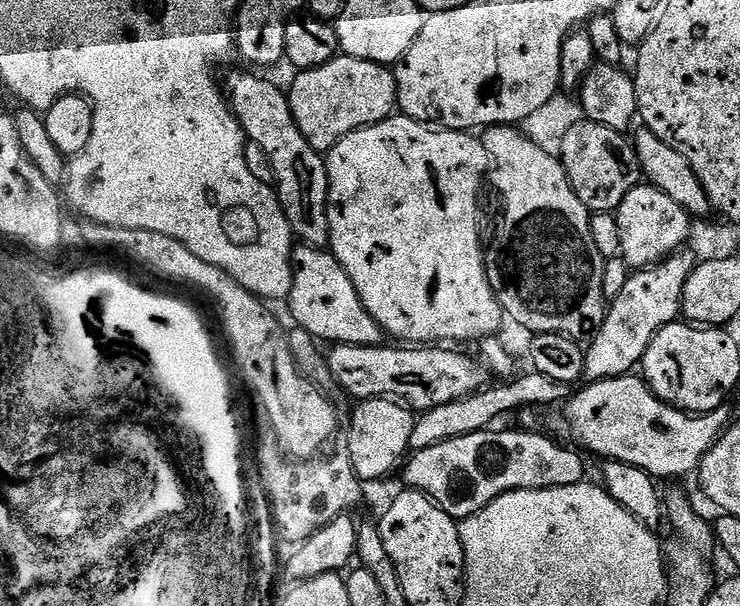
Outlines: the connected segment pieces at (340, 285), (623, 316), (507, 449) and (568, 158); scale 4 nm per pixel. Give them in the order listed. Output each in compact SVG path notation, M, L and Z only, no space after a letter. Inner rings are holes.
M300 246L292 254L292 285L286 301L286 307L296 319L295 327L301 332L308 332L317 341L329 340L329 345L357 344L371 348L385 339L384 329L374 322L371 314L362 306L350 274L342 270L331 251L322 248Z
M682 250L652 268L631 273L618 298L611 301L600 329L591 337L584 354L583 379L609 380L627 376L641 363L650 342L666 325L675 323L681 313L682 291L696 265L696 258Z
M485 430L466 434L462 438L450 438L438 442L426 450L412 452L402 468L404 480L408 483L405 485L413 492L420 492L423 496L430 497L441 510L459 522L478 514L490 502L494 502L494 498L507 492L574 486L585 479L583 460L585 457L575 447L572 447L573 449L563 448L562 445L555 444L550 437L543 436L543 431L540 430L534 432L523 430L515 430L516 432L496 431Z
M582 119L570 130L570 134L566 136L565 145L562 146L559 159L570 178L570 186L574 190L574 194L578 194L582 206L586 206L589 213L592 214L615 213L616 208L622 206L622 198L626 198L626 194L630 194L630 190L634 190L642 183L635 143L625 133L610 130L610 126L602 126L593 120Z

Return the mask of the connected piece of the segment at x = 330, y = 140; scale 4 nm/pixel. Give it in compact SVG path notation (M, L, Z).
M337 54L330 62L317 68L305 68L295 75L292 89L289 87L286 92L290 110L294 114L294 122L298 122L298 130L302 130L302 138L306 138L306 142L310 142L310 146L314 146L314 150L321 154L331 152L332 147L351 132L382 122L397 111L396 73L391 67L378 62L366 62L362 58Z

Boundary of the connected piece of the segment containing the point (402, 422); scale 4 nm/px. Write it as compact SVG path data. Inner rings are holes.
M361 400L355 405L352 412L352 425L348 428L348 448L346 454L359 474L361 481L380 480L388 476L392 471L401 467L402 461L409 455L410 434L416 425L416 416L411 408L405 406L398 400Z

